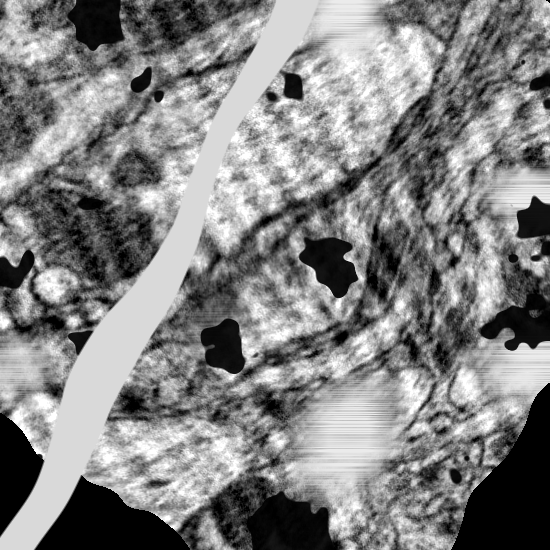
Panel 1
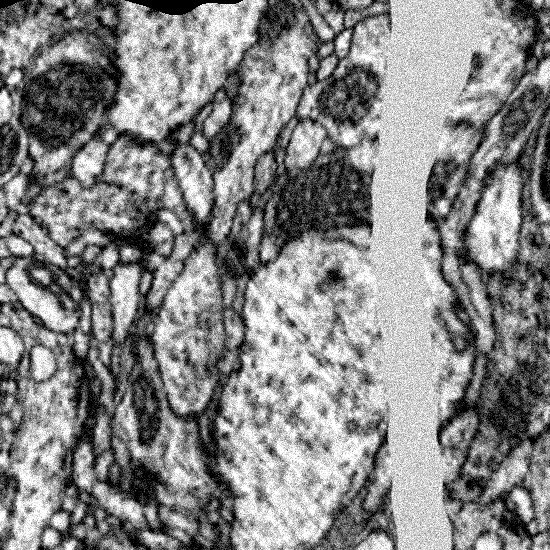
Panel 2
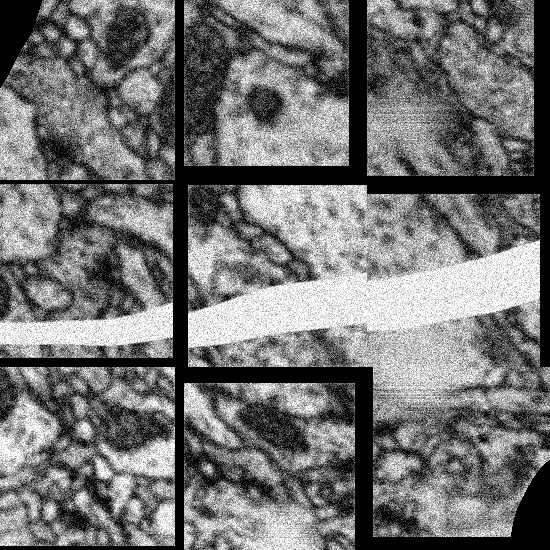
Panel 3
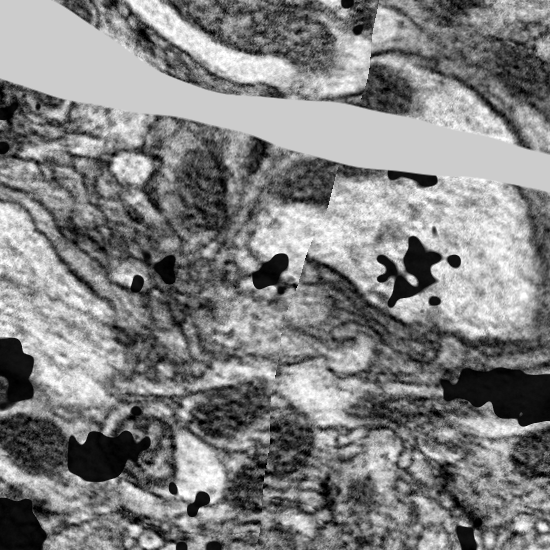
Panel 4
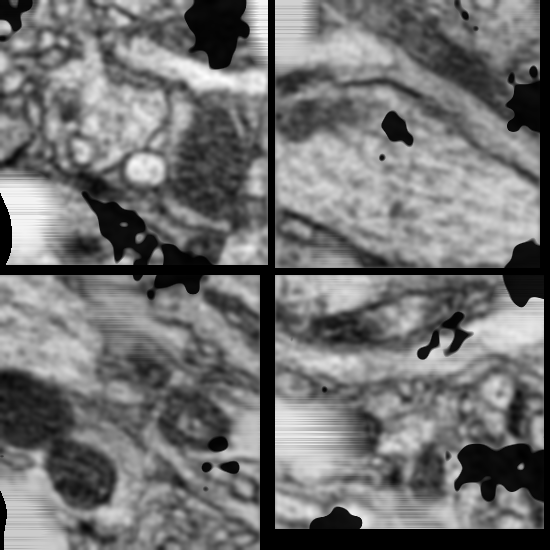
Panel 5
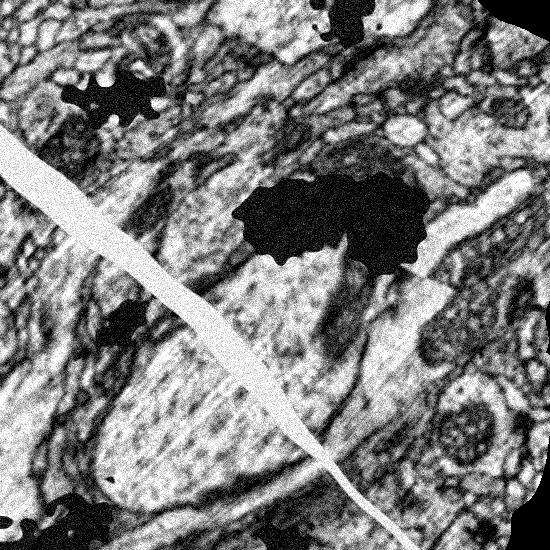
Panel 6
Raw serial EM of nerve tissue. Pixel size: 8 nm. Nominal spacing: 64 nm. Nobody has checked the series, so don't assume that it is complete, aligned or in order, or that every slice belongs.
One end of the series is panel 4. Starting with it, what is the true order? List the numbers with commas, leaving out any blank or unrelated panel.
4, 6, 5, 1, 3, 2

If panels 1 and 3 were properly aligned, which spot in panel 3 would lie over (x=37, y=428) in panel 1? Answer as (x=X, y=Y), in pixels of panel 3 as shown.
(x=2, y=119)

